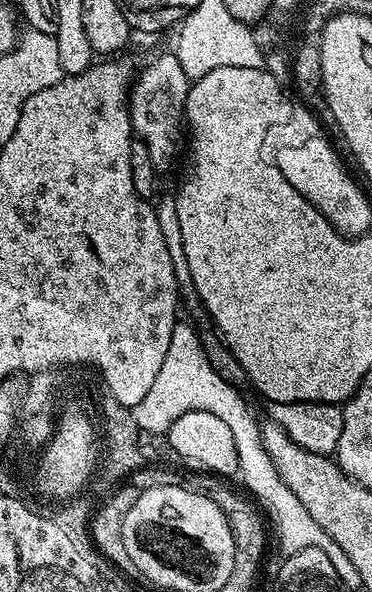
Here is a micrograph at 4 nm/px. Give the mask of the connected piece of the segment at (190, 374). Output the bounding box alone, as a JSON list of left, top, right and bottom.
[131,320,348,568]

